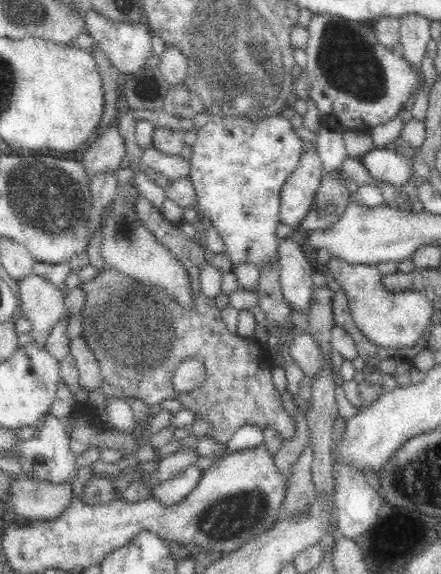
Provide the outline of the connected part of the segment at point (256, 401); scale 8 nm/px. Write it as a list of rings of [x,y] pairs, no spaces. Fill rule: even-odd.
[[[105,269],[106,273],[100,273],[92,281],[88,281],[84,285],[84,293],[86,293],[86,311],[84,311],[84,317],[86,317],[86,323],[83,325],[82,339],[85,339],[87,346],[90,347],[92,354],[95,355],[95,359],[98,361],[100,368],[100,373],[102,374],[102,385],[96,389],[96,391],[90,391],[87,405],[92,405],[92,409],[96,411],[96,415],[100,419],[104,419],[108,423],[108,413],[106,413],[106,399],[110,397],[136,397],[139,401],[144,402],[146,405],[156,405],[156,403],[161,403],[164,399],[178,399],[181,403],[182,408],[186,408],[192,411],[195,411],[199,419],[212,422],[212,429],[210,429],[210,438],[218,442],[227,444],[230,441],[230,438],[238,431],[239,427],[243,425],[257,425],[262,429],[266,427],[273,427],[277,432],[283,437],[284,440],[290,440],[294,435],[294,428],[296,423],[292,417],[282,413],[282,404],[280,400],[280,392],[276,390],[274,383],[267,379],[265,376],[266,372],[266,351],[262,351],[262,347],[259,347],[259,343],[254,339],[242,339],[238,335],[232,335],[227,329],[222,316],[218,311],[214,311],[214,307],[202,307],[202,303],[194,303],[194,307],[190,309],[190,312],[186,311],[185,307],[182,307],[182,304],[176,303],[170,295],[166,294],[166,291],[162,291],[162,288],[154,287],[154,284],[142,284],[140,281],[132,281],[128,277],[122,276],[122,273],[116,272],[114,269]],[[198,356],[202,360],[205,369],[205,378],[204,381],[198,386],[192,389],[189,392],[177,392],[173,386],[173,375],[174,372],[178,369],[180,363],[186,361],[186,359],[194,358]]]

